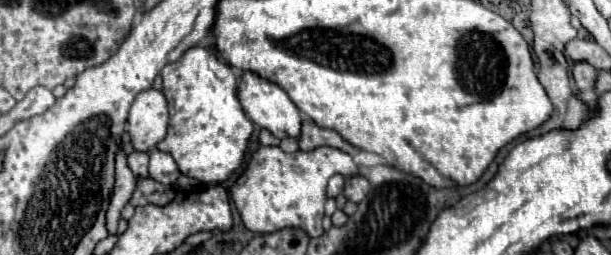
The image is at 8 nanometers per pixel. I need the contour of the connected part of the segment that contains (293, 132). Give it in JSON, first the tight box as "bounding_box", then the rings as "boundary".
{"bounding_box":[237,72,301,138],"boundary":[[[243,72],[237,84],[237,98],[247,114],[247,118],[261,126],[267,128],[269,132],[273,132],[277,138],[285,138],[285,136],[293,136],[297,138],[301,132],[301,112],[297,110],[297,106],[289,100],[289,96],[273,82],[253,74],[253,72]]]}

